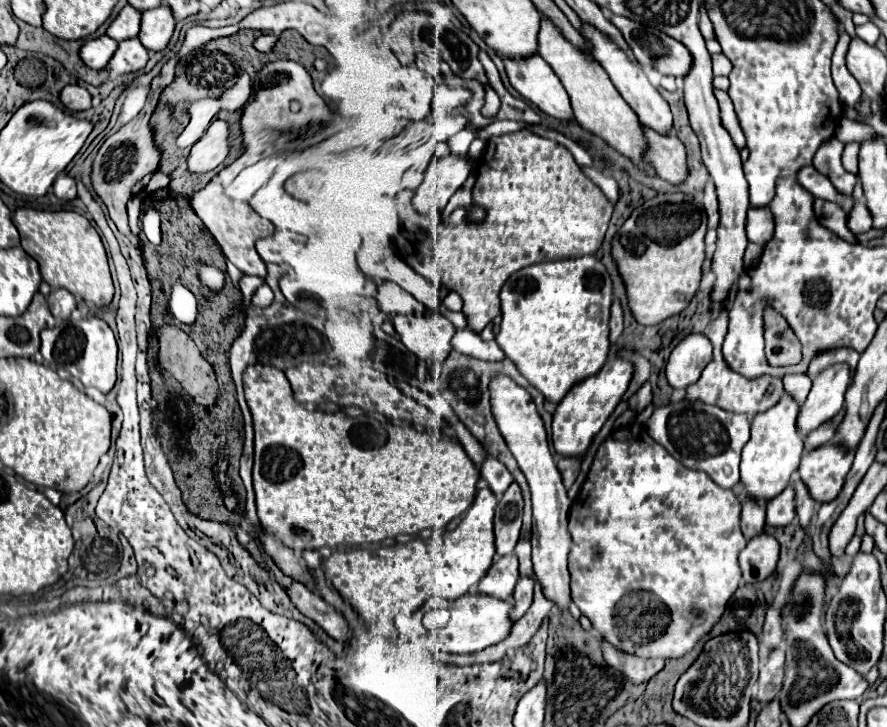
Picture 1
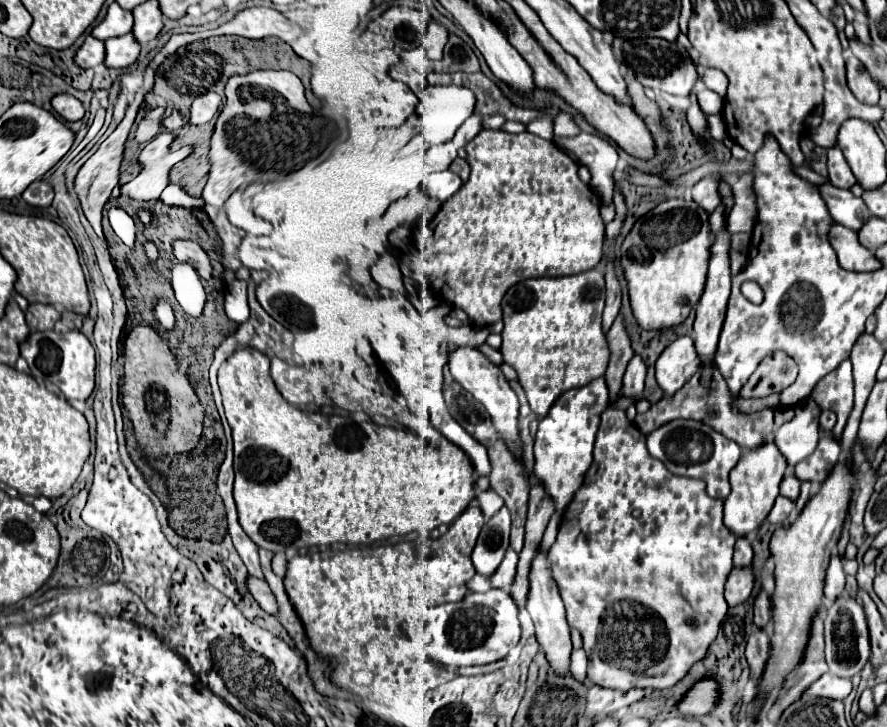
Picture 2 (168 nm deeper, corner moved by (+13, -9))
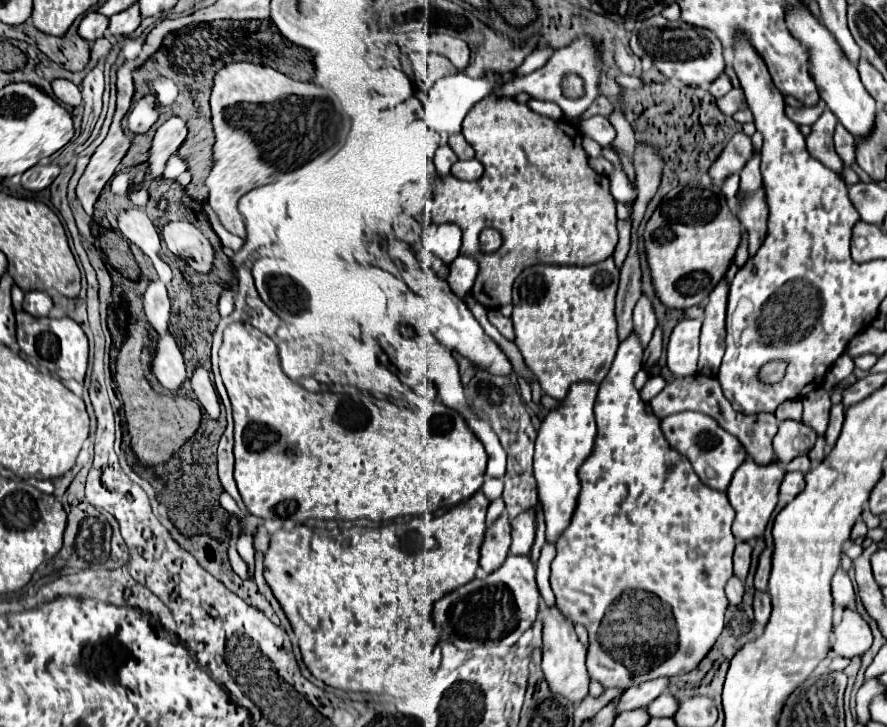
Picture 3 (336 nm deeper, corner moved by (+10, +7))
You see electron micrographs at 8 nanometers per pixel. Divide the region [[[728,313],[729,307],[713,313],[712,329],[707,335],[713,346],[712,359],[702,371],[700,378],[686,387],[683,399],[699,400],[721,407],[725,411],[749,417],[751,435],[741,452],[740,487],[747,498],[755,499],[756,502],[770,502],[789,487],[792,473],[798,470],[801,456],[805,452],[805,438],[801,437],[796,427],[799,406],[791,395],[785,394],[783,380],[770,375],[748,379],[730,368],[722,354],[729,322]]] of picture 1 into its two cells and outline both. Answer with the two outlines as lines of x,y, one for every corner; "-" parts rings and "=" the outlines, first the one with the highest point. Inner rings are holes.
729,307
713,313
712,329
707,335
713,346
712,359
704,368
704,371
702,371
700,378
694,383
691,383
691,386
686,387
686,395
684,395
683,399
699,400
702,403
721,407
721,409
734,414
747,415
749,419
751,419
754,418
755,415
764,414
764,411
768,411
768,408
775,407
781,395
785,395
785,389
783,380
779,380
770,375
760,376
758,379
748,379
730,368
722,354
729,322
728,313
=
781,395
775,407
768,408
764,414
750,419
751,435
741,452
739,465
741,484
745,496
749,499
770,502
790,485
792,473
798,470
801,456
805,452
805,438
796,427
799,406
791,395

